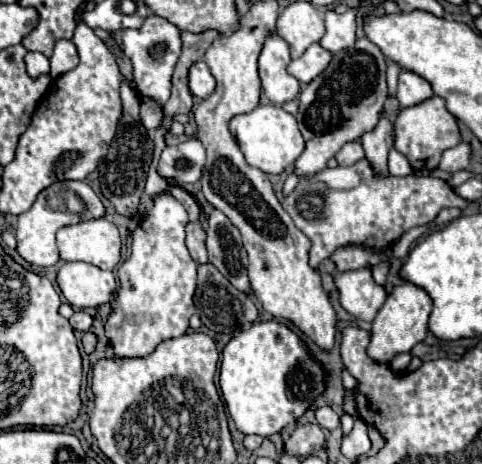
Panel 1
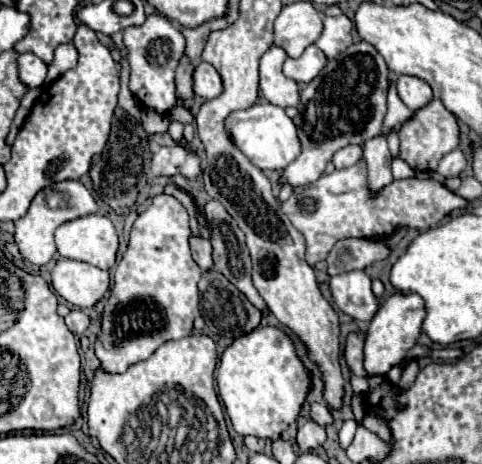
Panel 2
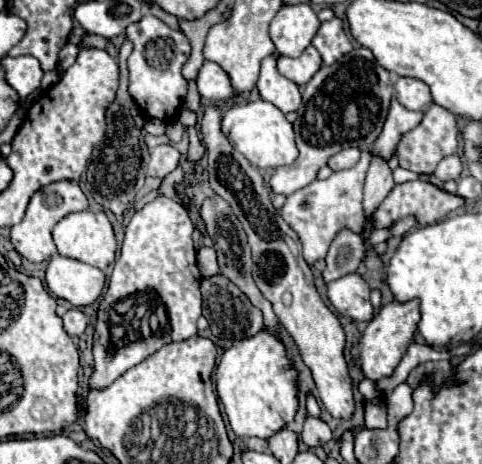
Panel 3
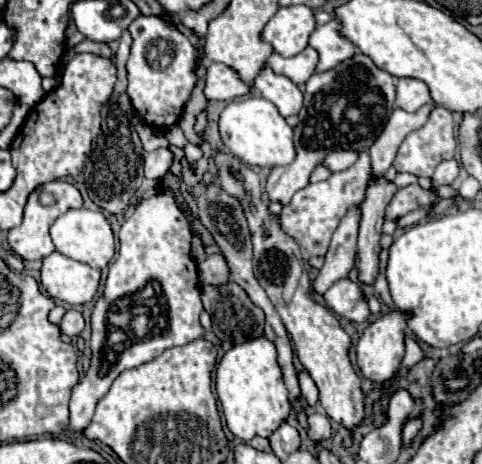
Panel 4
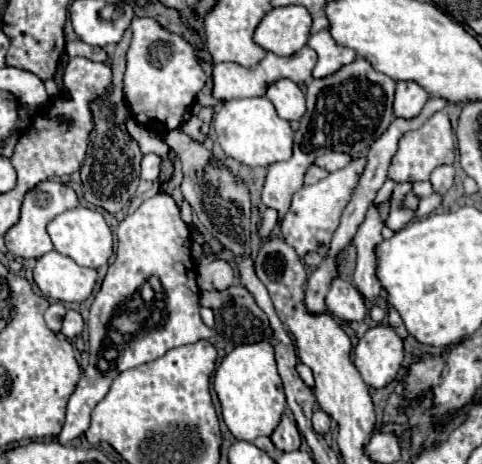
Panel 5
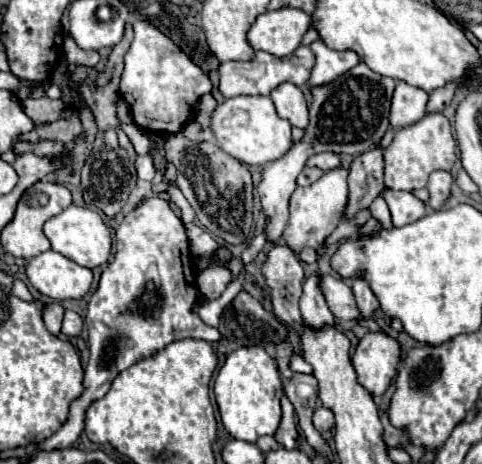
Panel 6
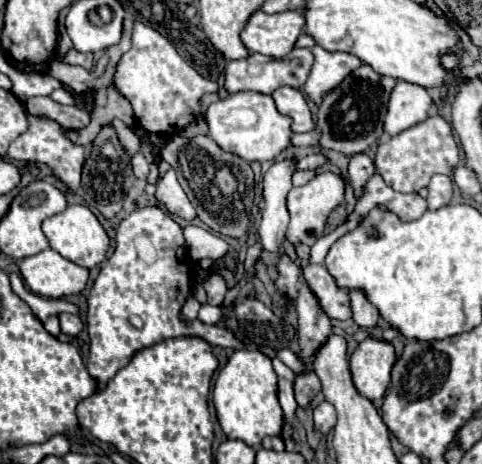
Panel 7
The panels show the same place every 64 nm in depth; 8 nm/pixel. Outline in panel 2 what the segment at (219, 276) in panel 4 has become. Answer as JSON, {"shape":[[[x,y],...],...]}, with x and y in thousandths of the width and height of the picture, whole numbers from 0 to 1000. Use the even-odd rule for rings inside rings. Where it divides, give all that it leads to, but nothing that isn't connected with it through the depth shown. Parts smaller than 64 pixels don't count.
{"shape":[[[394,509],[394,539],[398,539],[398,556],[402,565],[419,578],[419,582],[432,582],[440,578],[440,530],[436,530],[436,517],[432,513],[419,513],[419,509]]]}

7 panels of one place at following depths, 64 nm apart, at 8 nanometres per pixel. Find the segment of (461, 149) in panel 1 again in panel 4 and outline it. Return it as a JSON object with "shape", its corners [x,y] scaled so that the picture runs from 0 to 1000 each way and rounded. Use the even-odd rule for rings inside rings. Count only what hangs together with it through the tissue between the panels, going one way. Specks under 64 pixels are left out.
{"shape":[[[921,345],[905,358],[905,371],[896,379],[909,397],[938,397],[950,384],[950,349],[938,345]]]}

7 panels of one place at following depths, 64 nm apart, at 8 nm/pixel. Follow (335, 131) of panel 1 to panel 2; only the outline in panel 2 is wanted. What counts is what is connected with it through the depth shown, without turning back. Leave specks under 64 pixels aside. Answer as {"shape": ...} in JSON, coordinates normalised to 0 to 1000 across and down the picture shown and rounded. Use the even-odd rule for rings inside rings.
{"shape":[[[747,86],[697,129],[685,129],[622,198],[622,246],[610,254],[610,267],[627,306],[627,332],[589,366],[589,392],[602,392],[610,405],[656,392],[672,375],[693,328],[722,310],[755,310],[763,297],[784,293],[801,250],[801,198],[805,142],[772,95]]]}

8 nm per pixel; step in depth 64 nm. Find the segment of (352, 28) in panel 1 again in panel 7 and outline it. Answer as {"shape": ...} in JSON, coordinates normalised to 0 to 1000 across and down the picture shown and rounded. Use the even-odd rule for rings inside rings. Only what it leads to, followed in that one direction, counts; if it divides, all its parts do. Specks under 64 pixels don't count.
{"shape":[[[668,99],[647,103],[651,142],[631,181],[631,198],[660,224],[676,198],[697,190],[730,151],[739,151],[751,134],[718,112],[680,112]]]}

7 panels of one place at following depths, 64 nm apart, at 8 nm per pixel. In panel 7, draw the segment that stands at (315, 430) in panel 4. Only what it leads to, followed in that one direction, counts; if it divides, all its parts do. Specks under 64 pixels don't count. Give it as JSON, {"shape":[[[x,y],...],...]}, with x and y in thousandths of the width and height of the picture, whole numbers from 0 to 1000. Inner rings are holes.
{"shape":[[[664,866],[656,879],[651,879],[651,918],[660,931],[668,935],[680,935],[697,914],[697,884],[689,871],[680,866]]]}

